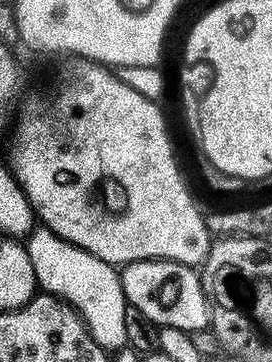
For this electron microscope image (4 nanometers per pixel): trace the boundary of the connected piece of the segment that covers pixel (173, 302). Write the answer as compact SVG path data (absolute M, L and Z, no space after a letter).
M148 259L121 266L120 276L127 306L133 312L135 309L140 316L147 317L154 327L179 329L191 335L211 328L212 302L197 268L175 261Z

